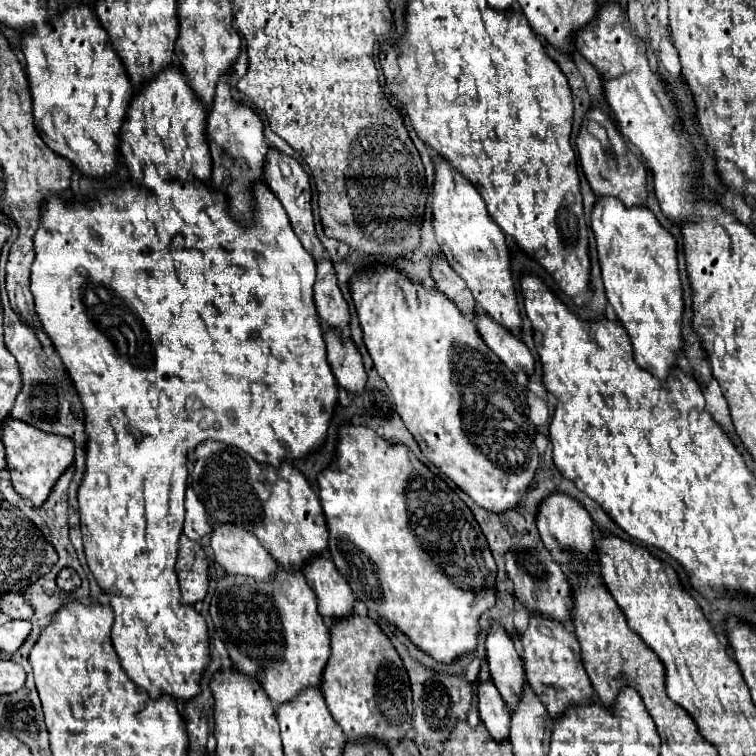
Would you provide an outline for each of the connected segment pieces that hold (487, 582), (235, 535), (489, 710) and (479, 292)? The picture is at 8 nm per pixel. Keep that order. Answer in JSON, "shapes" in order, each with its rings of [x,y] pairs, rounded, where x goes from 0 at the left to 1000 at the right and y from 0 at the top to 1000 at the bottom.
{"shapes":[[[[452,561],[447,569],[447,587],[444,587],[444,598],[442,606],[437,611],[434,619],[429,619],[421,627],[421,656],[423,656],[423,667],[431,683],[431,696],[434,696],[434,733],[439,738],[439,743],[444,746],[444,751],[450,754],[450,759],[460,767],[466,783],[487,802],[487,807],[497,810],[500,815],[511,817],[513,823],[524,825],[534,839],[542,841],[542,847],[561,862],[566,862],[571,870],[577,870],[579,876],[598,876],[606,868],[622,862],[630,857],[630,836],[632,836],[632,817],[638,810],[643,810],[646,804],[653,802],[653,775],[656,775],[656,746],[653,738],[646,728],[643,712],[632,696],[632,690],[627,688],[622,672],[608,661],[608,656],[582,632],[577,630],[563,614],[558,614],[542,595],[540,590],[529,590],[529,587],[513,587],[508,585],[508,579],[503,579],[492,566],[487,563],[468,563],[468,561]]],[[[283,690],[278,725],[283,730],[283,741],[302,759],[354,767],[368,751],[354,728],[328,701],[304,690]]],[[[632,897],[630,905],[632,913],[632,942],[635,952],[643,958],[646,968],[653,979],[669,979],[672,976],[672,958],[675,958],[675,939],[669,939],[667,923],[661,923],[661,915],[656,913],[651,897],[638,899]]],[[[574,209],[574,246],[571,246],[571,299],[577,317],[585,328],[587,341],[611,365],[619,376],[630,402],[661,426],[667,434],[688,434],[688,410],[683,399],[677,360],[675,360],[675,336],[669,325],[667,307],[656,294],[651,294],[635,254],[622,241],[614,241],[587,209]]]]}

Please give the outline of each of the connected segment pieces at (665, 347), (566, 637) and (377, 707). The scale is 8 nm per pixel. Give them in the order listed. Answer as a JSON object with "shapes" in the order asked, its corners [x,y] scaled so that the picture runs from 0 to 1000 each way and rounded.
{"shapes":[[[[791,259],[780,291],[783,291],[783,307],[788,312],[788,331],[796,357],[796,373],[802,381],[802,394],[833,444],[841,481],[849,489],[865,495],[868,500],[881,500],[886,484],[894,481],[892,466],[902,460],[899,426],[902,426],[905,399],[902,399],[902,373],[897,365],[894,315],[881,302],[873,299],[868,286],[854,272],[828,275],[817,262],[810,259]]],[[[706,810],[706,815],[698,817],[698,831],[688,836],[688,849],[693,860],[690,876],[693,876],[696,899],[704,907],[704,913],[712,918],[712,923],[717,926],[730,950],[735,950],[754,931],[762,929],[775,931],[786,921],[780,897],[775,894],[775,886],[767,873],[767,852],[754,825],[749,831],[749,825],[720,817],[712,810]]],[[[460,812],[460,817],[442,817],[437,828],[437,847],[439,847],[439,862],[434,870],[434,878],[426,889],[426,918],[431,923],[434,939],[442,947],[442,952],[452,960],[458,976],[500,976],[508,981],[537,976],[537,966],[542,963],[542,950],[548,944],[545,939],[545,915],[537,884],[519,854],[516,844],[503,833],[497,820],[489,815],[474,815]]]]}

